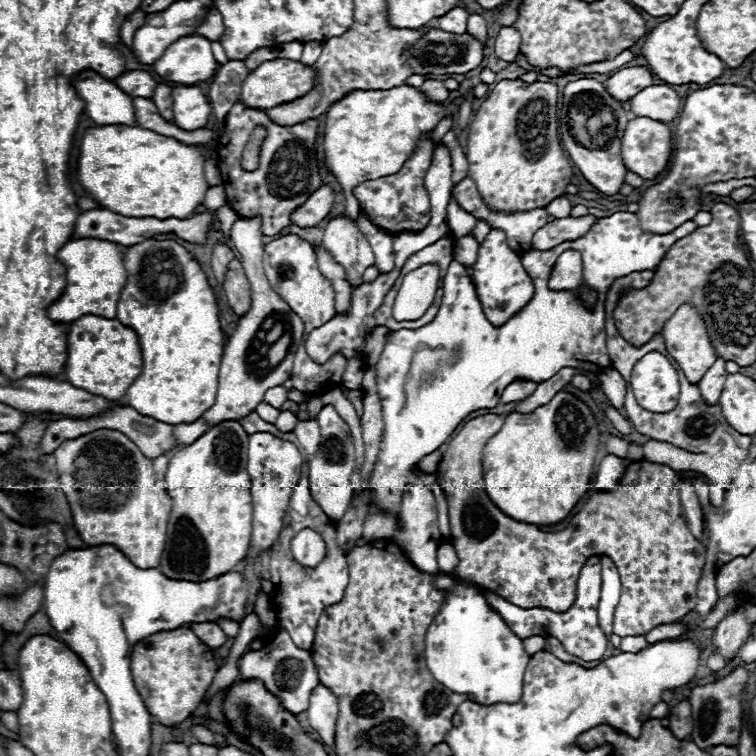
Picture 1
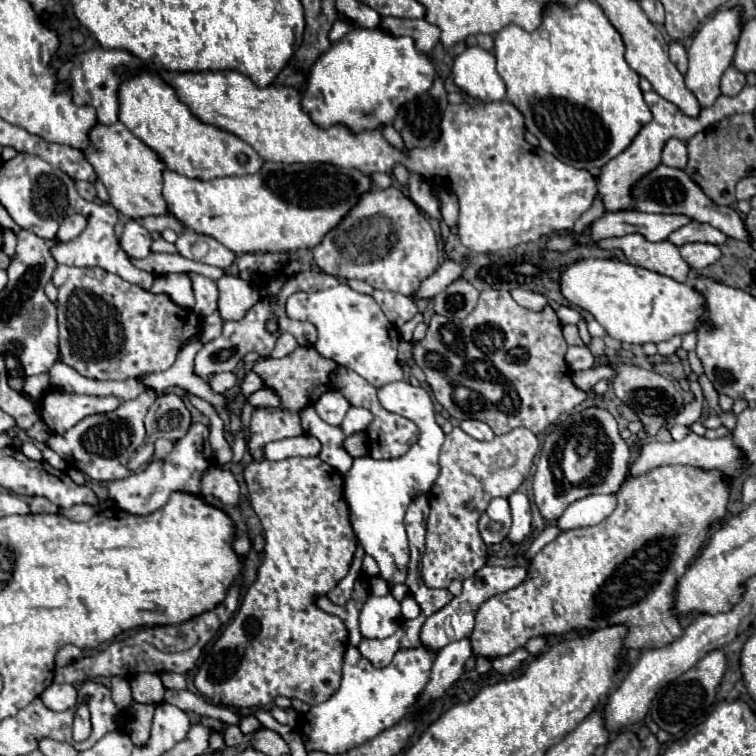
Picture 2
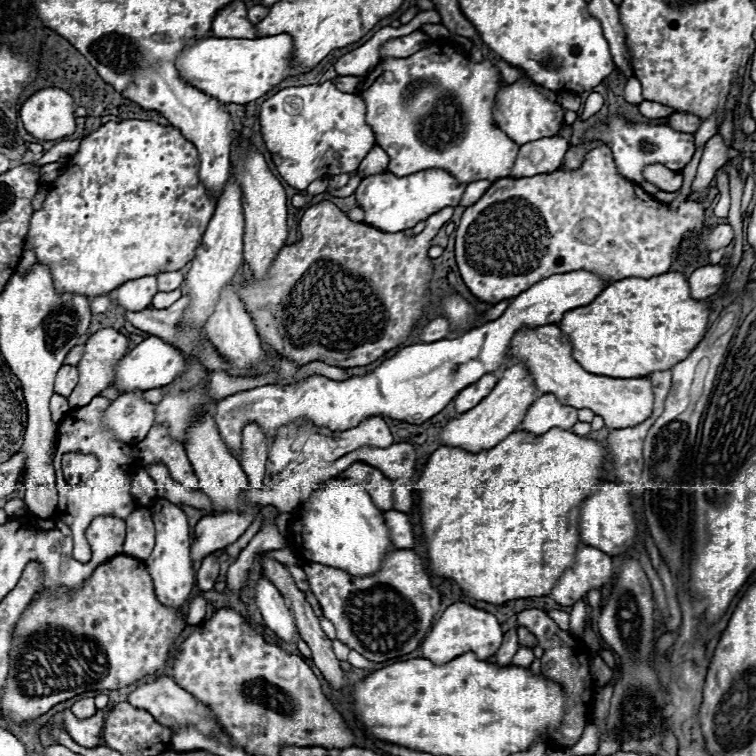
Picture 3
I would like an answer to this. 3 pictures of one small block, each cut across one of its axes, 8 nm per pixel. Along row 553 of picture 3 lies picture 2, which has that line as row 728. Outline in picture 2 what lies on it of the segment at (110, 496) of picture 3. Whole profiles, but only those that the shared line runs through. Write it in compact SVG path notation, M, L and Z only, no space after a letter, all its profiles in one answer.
M88 698L77 706L73 722L74 739L83 739L89 737L91 733L90 712L87 706Z

